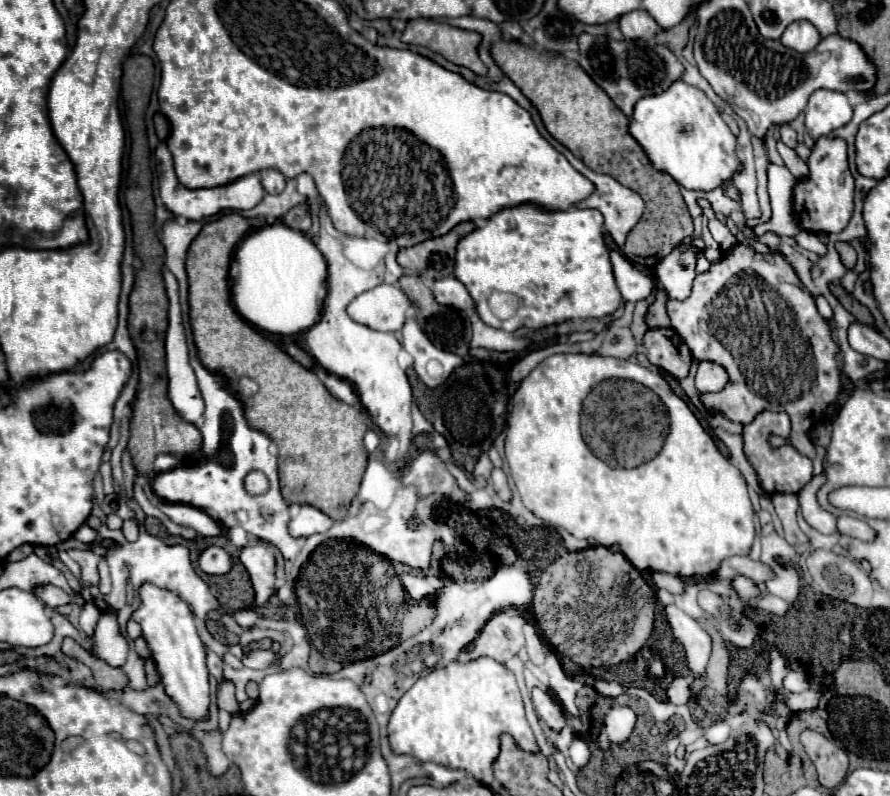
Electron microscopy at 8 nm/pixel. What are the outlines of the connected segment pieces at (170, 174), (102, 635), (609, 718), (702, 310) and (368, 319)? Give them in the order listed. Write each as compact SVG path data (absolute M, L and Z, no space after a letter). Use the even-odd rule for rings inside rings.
M164 147L162 151L156 153L156 159L160 161L158 167L158 187L160 187L160 199L166 205L166 209L176 215L176 217L184 217L188 221L200 221L204 217L212 217L218 215L220 211L246 211L256 207L262 197L264 197L264 189L260 185L260 177L254 175L246 175L240 177L238 181L224 185L224 187L214 187L214 189L198 189L198 191L190 191L186 187L182 187L174 175L174 165L172 165L172 155L170 151Z
M116 609L102 613L96 625L96 633L94 633L94 653L106 655L106 657L120 657L124 665L128 657L128 641L120 633L116 617L118 617Z
M612 707L606 713L604 727L600 731L600 747L608 749L612 743L622 743L630 737L636 723L636 713L630 707Z
M738 243L724 253L722 261L694 279L692 295L678 303L670 301L668 307L670 327L686 343L694 359L718 361L726 373L728 383L718 393L700 395L704 413L722 413L726 419L748 425L762 411L784 411L792 419L792 435L784 443L794 443L798 451L814 459L814 445L810 441L810 429L826 419L826 407L838 399L840 393L840 347L832 339L830 325L822 319L808 289L800 283L792 267L780 255L760 255L752 247Z
M378 285L360 297L356 297L348 307L346 313L356 321L376 331L400 331L406 319L406 311L410 301L402 295L398 285Z

